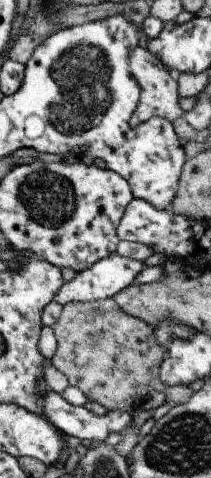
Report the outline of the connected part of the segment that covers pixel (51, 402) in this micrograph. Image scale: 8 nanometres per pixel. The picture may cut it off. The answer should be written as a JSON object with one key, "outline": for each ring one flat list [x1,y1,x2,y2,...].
{"outline":[[45,390,41,394,41,410,45,419,52,423,63,434,77,437,81,440,105,441,109,432,125,433,133,423,132,413,107,412,97,416,87,408,68,404,59,393]]}

